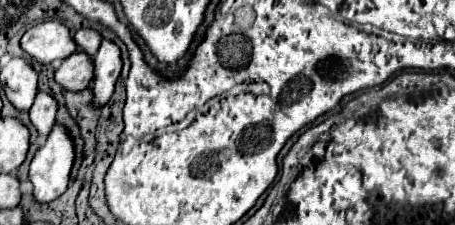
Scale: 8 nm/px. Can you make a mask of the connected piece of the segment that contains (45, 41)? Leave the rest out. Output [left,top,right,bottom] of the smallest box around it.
[22,21,78,63]

